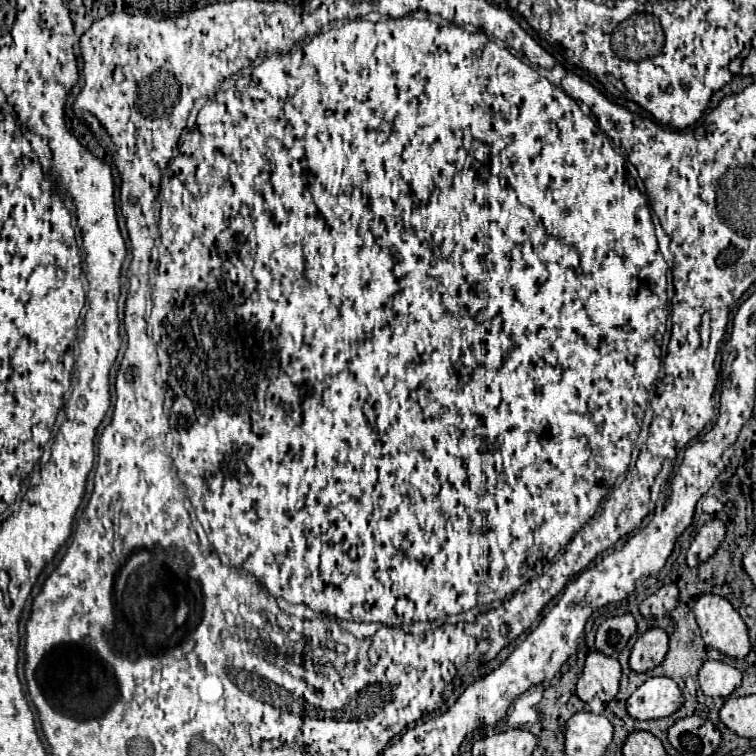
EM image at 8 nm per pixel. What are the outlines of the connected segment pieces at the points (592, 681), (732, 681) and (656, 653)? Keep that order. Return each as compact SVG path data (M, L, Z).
M592 651L586 657L584 671L576 683L576 695L586 703L594 697L606 703L616 697L618 681L620 681L620 663L614 657L600 655L600 651Z
M708 659L698 671L700 689L710 697L728 697L740 685L740 679L742 673L736 667L714 659Z
M648 629L640 639L634 643L632 653L630 653L630 667L636 673L650 671L658 667L668 651L668 635L664 629Z

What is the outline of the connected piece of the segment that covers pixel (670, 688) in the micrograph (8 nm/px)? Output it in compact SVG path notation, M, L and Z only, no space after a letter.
M670 677L646 679L626 701L626 709L634 719L660 719L672 715L684 697Z

